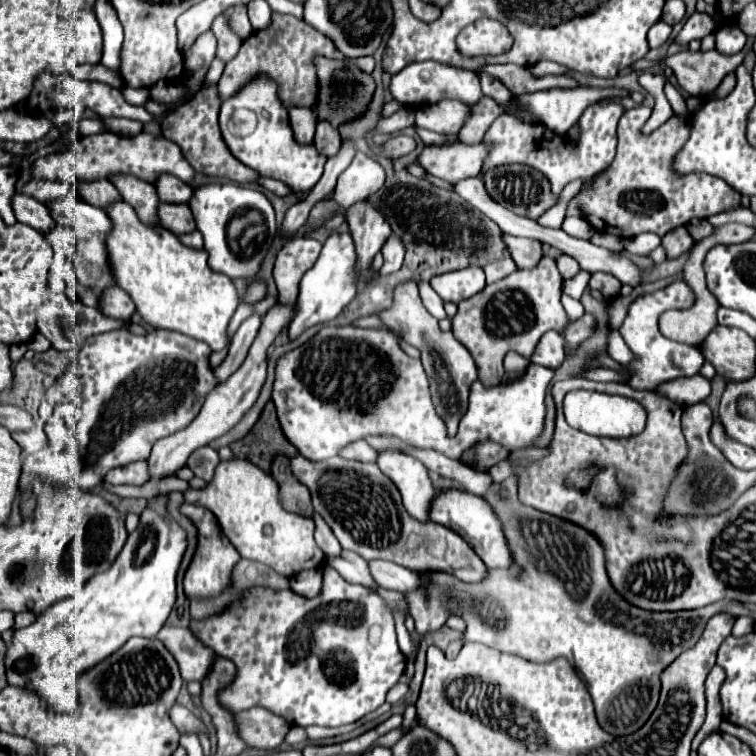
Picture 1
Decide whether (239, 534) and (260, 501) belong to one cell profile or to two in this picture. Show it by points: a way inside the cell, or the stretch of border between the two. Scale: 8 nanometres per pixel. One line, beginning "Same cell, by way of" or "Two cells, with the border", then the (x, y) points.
Same cell, by way of (244, 515)

